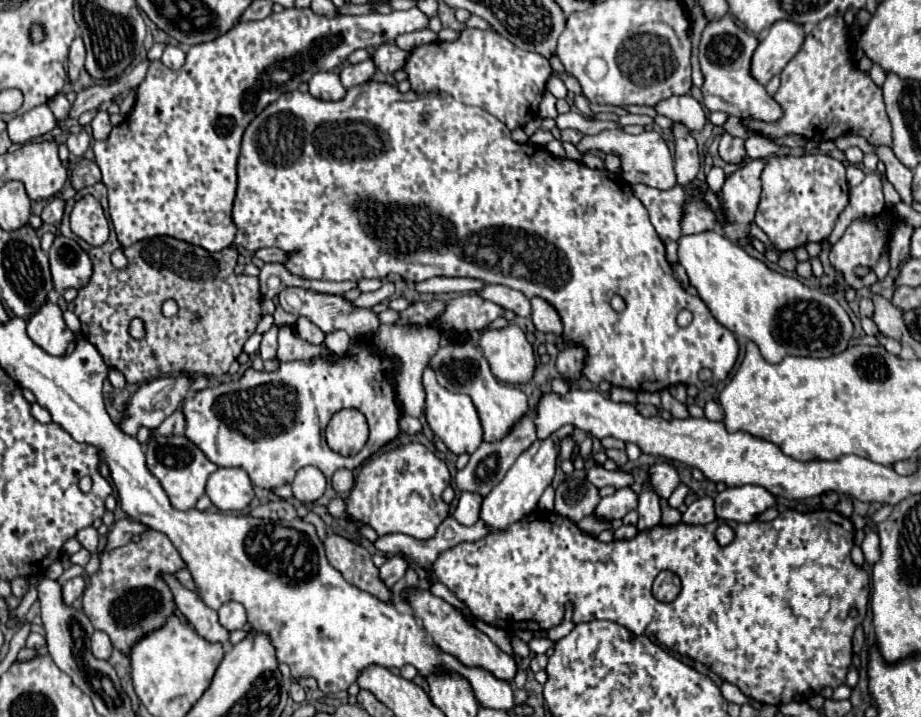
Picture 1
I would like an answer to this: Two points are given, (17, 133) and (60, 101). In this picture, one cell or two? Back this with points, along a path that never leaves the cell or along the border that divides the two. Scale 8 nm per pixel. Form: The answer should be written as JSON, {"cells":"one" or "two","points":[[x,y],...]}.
{"cells":"two","points":[[47,104],[47,106],[49,106],[49,108],[51,109],[51,112],[53,112],[53,114],[55,115],[55,118],[60,123]]}

